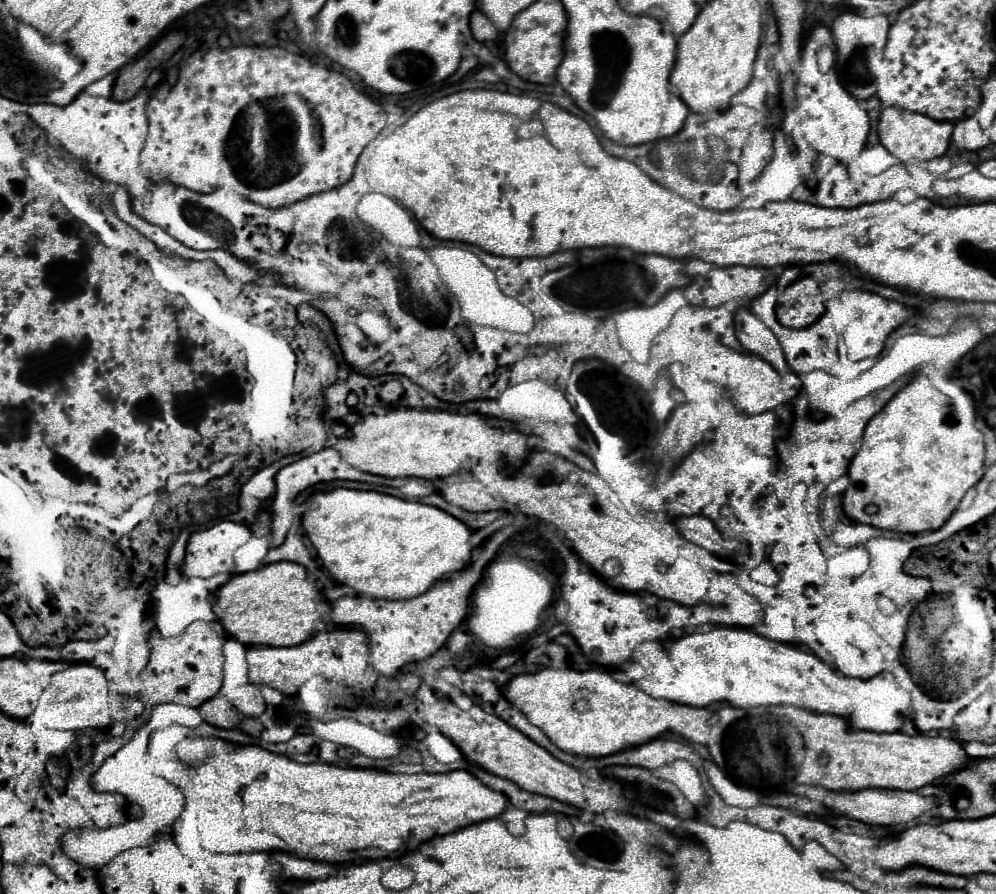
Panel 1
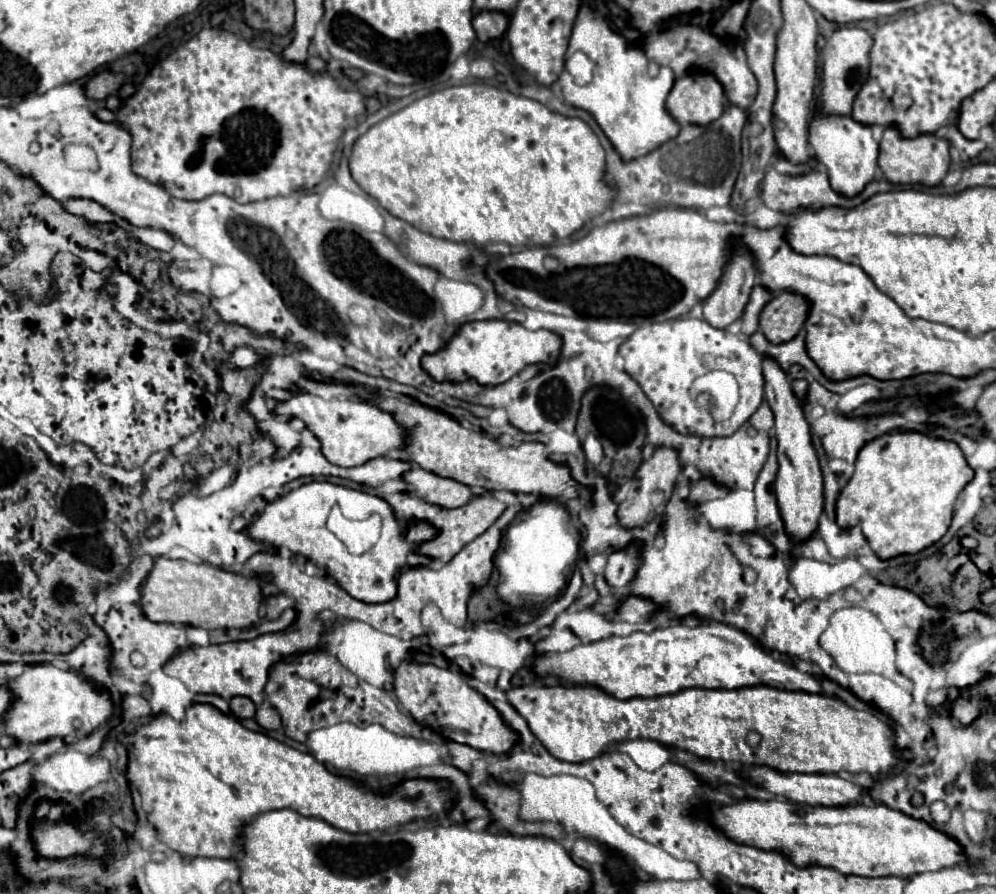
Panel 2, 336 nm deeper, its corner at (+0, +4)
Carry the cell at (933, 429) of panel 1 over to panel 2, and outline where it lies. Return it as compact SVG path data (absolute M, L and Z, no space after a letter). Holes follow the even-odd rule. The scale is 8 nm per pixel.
M918 431L884 433L860 449L854 477L836 503L836 523L858 525L880 559L918 553L948 531L954 503L972 479L974 469L954 441Z

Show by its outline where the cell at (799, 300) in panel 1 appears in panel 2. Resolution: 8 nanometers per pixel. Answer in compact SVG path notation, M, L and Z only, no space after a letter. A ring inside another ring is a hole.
M778 293L760 313L760 329L770 343L784 343L796 337L808 315L810 301L798 293Z

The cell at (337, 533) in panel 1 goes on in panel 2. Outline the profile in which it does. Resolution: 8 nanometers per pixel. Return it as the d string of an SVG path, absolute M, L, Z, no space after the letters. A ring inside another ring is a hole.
M312 481L268 503L264 513L248 525L248 531L250 537L256 541L266 541L276 547L288 547L292 553L306 555L314 565L324 569L326 575L334 577L344 591L364 603L392 601L398 595L398 575L408 569L406 557L414 553L422 543L438 537L438 531L426 521L410 521L408 525L398 521L392 507L384 499L342 485L332 485L328 481ZM334 505L340 505L344 517L348 519L370 517L372 513L378 513L382 517L382 535L370 551L352 555L346 551L342 541L338 541L336 535L328 531L326 519Z

